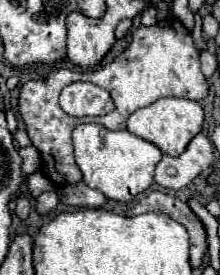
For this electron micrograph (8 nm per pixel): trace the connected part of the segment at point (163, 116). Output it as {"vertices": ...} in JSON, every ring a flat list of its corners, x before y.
{"vertices":[[161,98,151,106,133,112,127,120,127,130,155,144,163,154,179,156,181,152,185,152,189,142,201,132,201,124,203,124,203,108,199,102,185,100,185,98]]}

